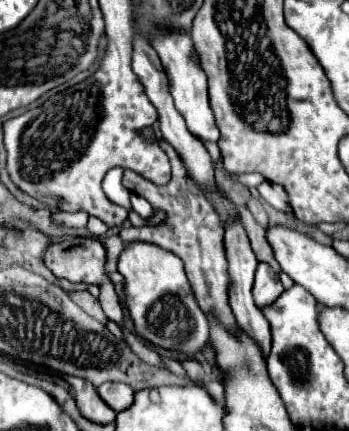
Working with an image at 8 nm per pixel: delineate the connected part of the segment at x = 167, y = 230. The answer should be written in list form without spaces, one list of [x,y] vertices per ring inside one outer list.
[[[166,145],[166,155],[170,157],[170,165],[172,165],[172,179],[168,185],[164,187],[156,187],[150,181],[144,181],[144,177],[138,177],[132,171],[124,171],[122,177],[122,185],[144,197],[146,201],[152,203],[154,207],[154,217],[150,219],[150,223],[158,223],[160,215],[166,215],[166,219],[160,225],[144,227],[121,226],[118,227],[120,237],[127,242],[134,241],[150,241],[160,245],[162,249],[172,251],[174,255],[178,255],[184,261],[186,267],[186,275],[192,291],[196,293],[196,299],[200,303],[200,307],[204,309],[204,313],[216,313],[218,319],[228,327],[234,329],[236,327],[236,319],[232,317],[232,311],[228,309],[228,271],[226,271],[226,259],[224,259],[224,247],[222,247],[222,229],[218,223],[218,217],[212,209],[212,205],[208,205],[208,201],[204,201],[204,195],[200,193],[200,189],[196,189],[192,185],[192,181],[188,181],[188,175],[184,173],[184,165],[180,161],[180,157],[176,157],[174,149],[170,145]]]

